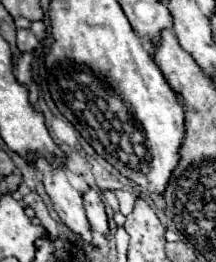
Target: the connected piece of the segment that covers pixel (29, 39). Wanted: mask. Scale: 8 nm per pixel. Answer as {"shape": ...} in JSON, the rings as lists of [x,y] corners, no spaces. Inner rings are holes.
{"shape":[[[18,30],[18,50],[20,52],[30,52],[36,46],[38,46],[38,40],[30,30]]]}

